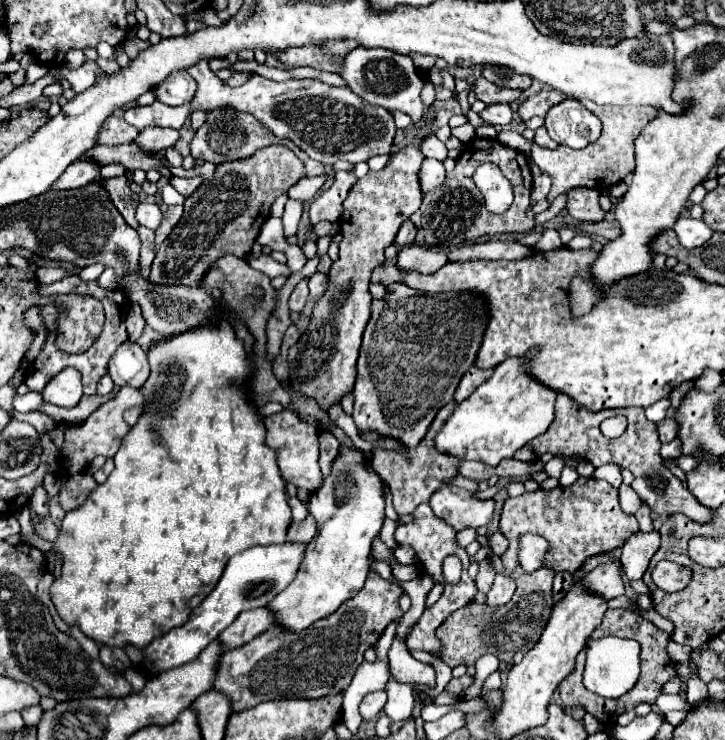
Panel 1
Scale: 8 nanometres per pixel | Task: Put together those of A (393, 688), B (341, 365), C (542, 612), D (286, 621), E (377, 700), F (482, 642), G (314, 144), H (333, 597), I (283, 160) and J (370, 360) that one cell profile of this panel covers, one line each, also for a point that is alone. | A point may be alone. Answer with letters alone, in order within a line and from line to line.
A
B
C F
D H
E
G
I
J

